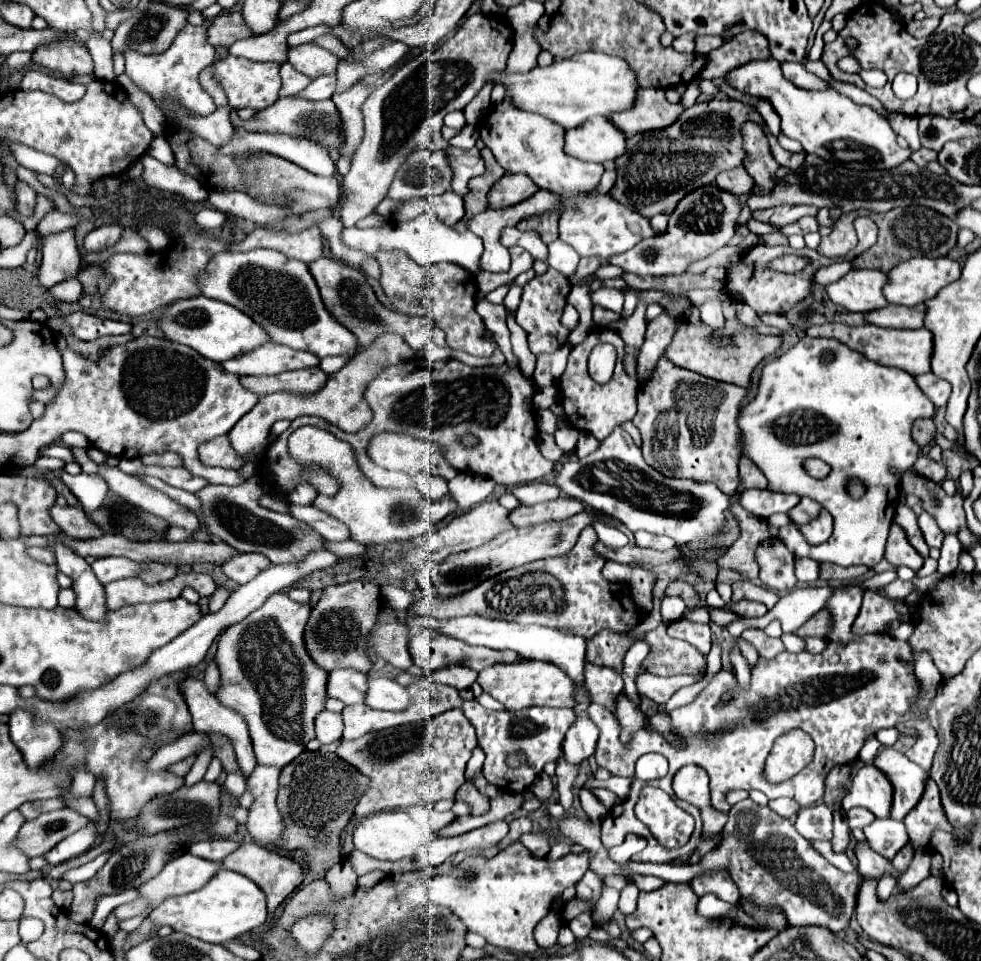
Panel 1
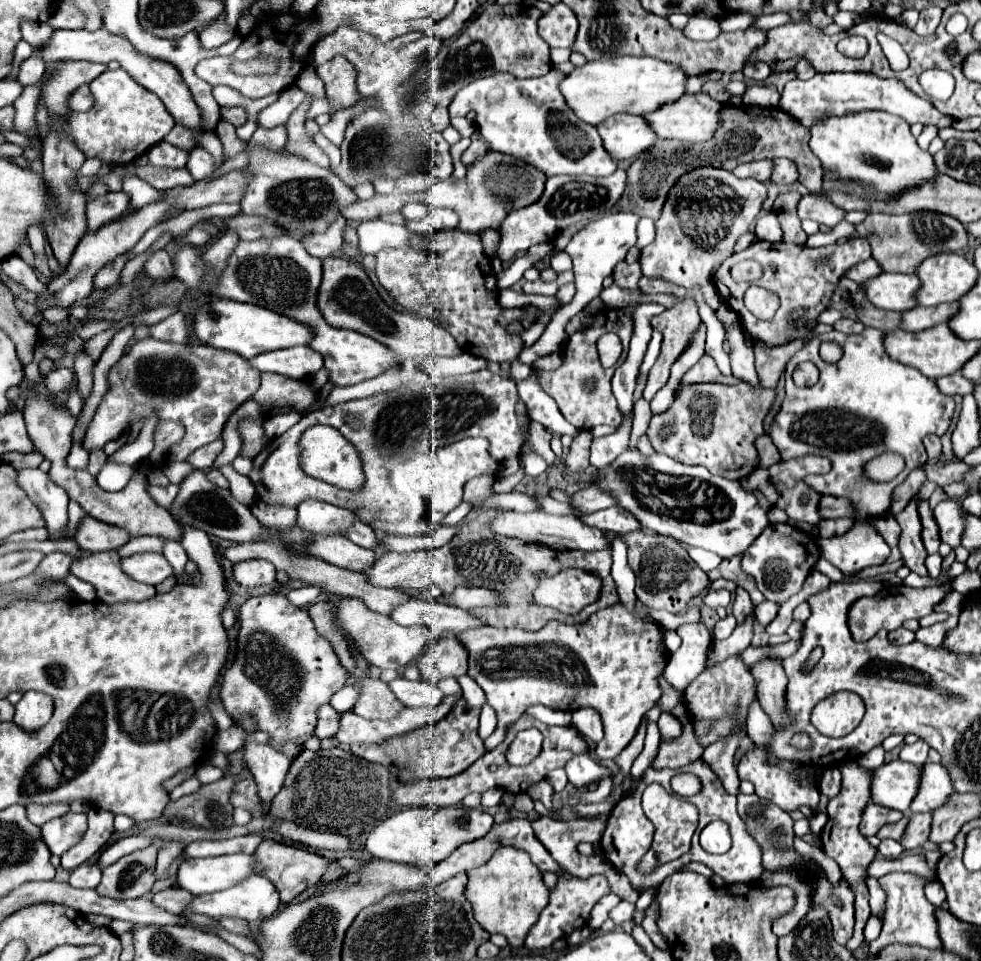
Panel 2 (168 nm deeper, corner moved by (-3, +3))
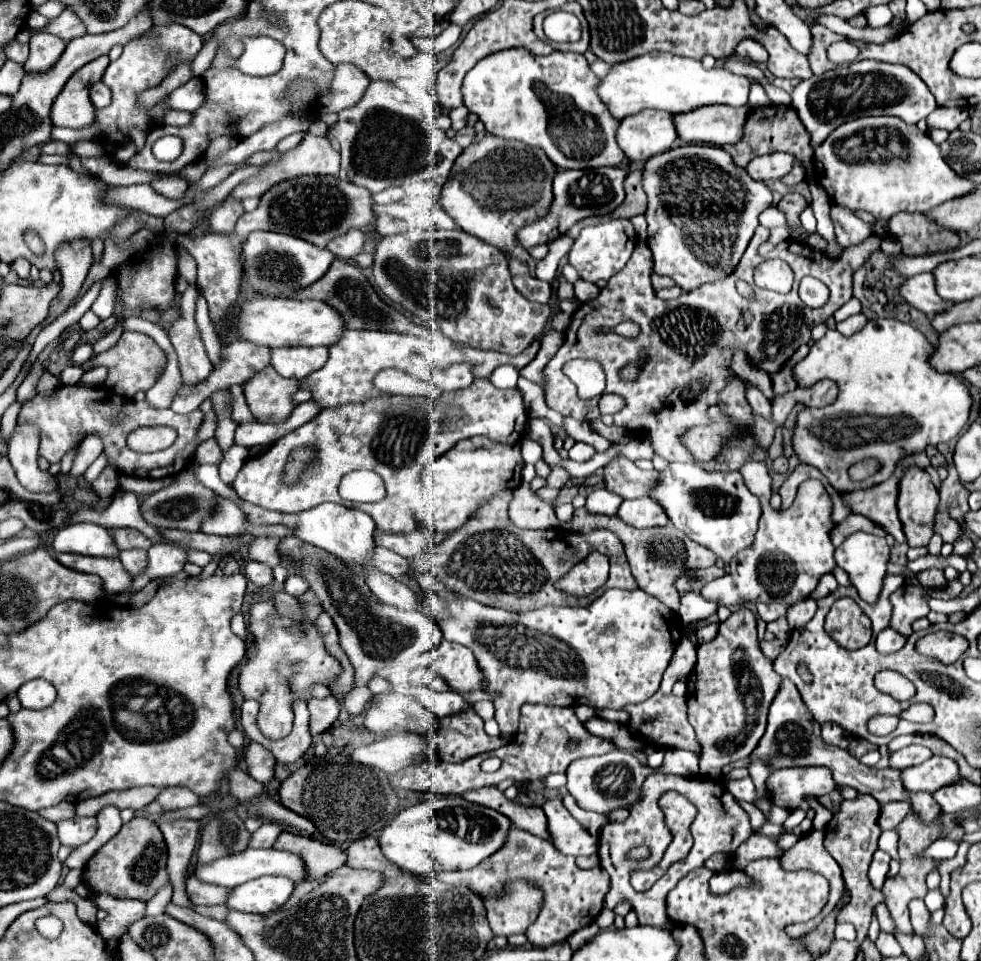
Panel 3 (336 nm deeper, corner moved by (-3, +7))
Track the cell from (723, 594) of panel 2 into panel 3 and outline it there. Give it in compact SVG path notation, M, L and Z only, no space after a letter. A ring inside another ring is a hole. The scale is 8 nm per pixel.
M684 593L682 595L682 605L680 605L680 619L682 619L682 623L706 621L712 615L716 615L718 607L720 607L720 601L706 599L698 593Z

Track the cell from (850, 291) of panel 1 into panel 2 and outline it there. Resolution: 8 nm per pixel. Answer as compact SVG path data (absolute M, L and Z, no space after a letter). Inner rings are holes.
M882 273L880 277L866 281L862 287L876 307L904 313L906 309L914 309L918 305L918 301L914 301L918 285L920 283L916 275Z

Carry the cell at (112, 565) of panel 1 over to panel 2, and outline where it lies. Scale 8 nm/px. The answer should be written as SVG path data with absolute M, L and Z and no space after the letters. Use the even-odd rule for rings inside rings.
M138 553L122 559L122 569L136 581L146 585L158 585L174 575L172 565L162 553Z

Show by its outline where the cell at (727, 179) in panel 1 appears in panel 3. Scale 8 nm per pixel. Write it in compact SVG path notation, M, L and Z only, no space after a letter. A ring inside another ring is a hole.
M770 153L770 155L762 155L762 157L754 157L748 167L746 173L754 179L754 181L770 181L770 179L780 179L784 177L790 169L794 157L790 157L790 153Z

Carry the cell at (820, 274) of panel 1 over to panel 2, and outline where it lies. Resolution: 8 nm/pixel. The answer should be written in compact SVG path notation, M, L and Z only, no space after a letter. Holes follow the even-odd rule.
M870 259L870 261L862 261L862 263L858 263L856 267L852 267L852 269L846 273L846 277L850 277L850 279L862 283L862 281L868 281L870 277L878 277L882 271L884 271L884 269L878 267L878 261Z

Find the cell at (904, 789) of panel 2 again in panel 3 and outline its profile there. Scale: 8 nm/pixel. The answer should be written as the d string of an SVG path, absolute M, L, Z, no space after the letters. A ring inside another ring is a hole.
M932 755L920 765L912 765L900 771L900 779L908 793L934 793L936 789L956 781L960 777L958 765L942 755Z

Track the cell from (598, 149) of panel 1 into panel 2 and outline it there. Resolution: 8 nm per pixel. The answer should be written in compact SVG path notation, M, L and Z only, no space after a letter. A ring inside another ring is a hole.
M626 113L608 117L604 123L598 125L598 131L606 151L616 161L632 161L634 157L638 157L638 153L650 149L650 145L654 145L654 141L658 139L644 117Z

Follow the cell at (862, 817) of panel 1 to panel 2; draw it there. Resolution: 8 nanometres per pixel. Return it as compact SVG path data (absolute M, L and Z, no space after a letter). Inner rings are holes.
M870 803L862 815L862 823L860 823L860 831L870 837L870 835L876 835L886 823L894 823L894 821L900 821L904 817L902 811L896 811L896 809L886 809L882 805L874 805Z

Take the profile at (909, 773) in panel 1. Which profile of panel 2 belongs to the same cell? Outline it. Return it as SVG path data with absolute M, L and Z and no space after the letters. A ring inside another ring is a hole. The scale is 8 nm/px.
M926 763L924 771L922 771L922 779L920 779L920 791L910 805L910 811L914 811L914 813L936 811L942 805L946 805L946 801L950 801L950 797L954 793L956 793L956 789L950 781L946 767Z

